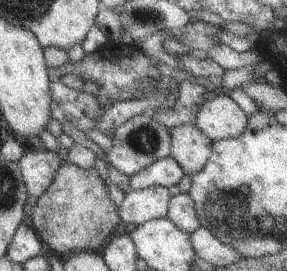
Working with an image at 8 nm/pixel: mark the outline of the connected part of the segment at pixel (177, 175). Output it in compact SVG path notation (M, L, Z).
M166 156L152 161L148 167L130 175L126 185L128 185L128 192L155 186L169 188L177 185L182 177L182 169L176 165L176 161L172 161L172 157Z

